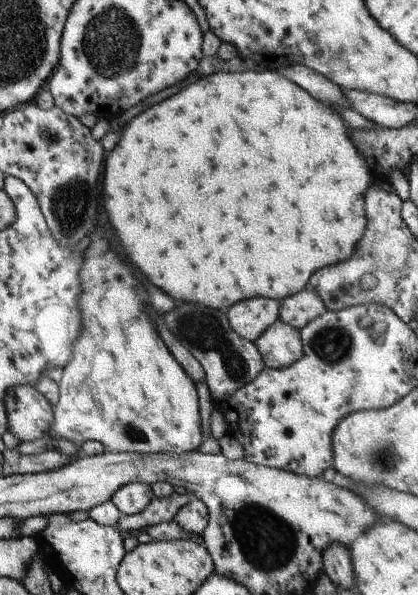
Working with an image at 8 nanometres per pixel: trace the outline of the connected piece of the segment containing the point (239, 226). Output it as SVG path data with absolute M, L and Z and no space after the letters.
M253 67L238 73L217 71L202 77L179 89L176 94L152 105L137 114L127 124L117 146L105 154L103 168L103 208L113 230L121 238L125 254L131 262L143 270L147 282L163 290L175 300L197 302L209 308L229 309L233 304L251 296L274 299L278 302L303 291L310 277L324 267L348 260L354 247L363 235L366 219L361 212L361 196L373 186L366 160L359 155L350 140L349 130L341 116L327 103L321 104L307 96L305 90L295 86L293 81L274 71L258 72Z

